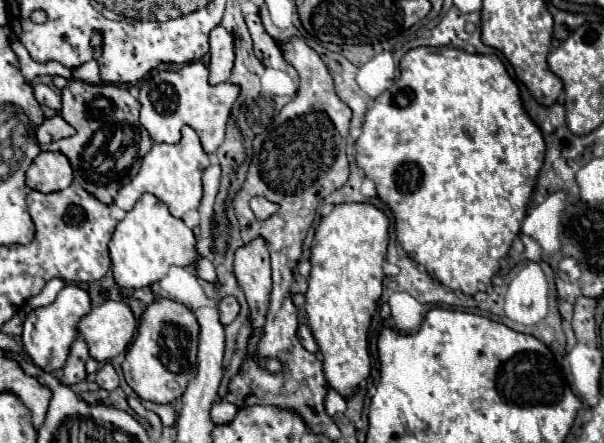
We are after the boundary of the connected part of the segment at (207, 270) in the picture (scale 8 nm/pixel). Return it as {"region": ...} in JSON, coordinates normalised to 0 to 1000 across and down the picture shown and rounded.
{"region":[[[333,582],[333,628],[343,632],[343,637],[349,637],[349,641],[356,641],[356,646],[366,641],[363,628],[359,628],[359,619],[356,619],[356,600],[353,600],[353,591],[343,587],[343,582]]]}

